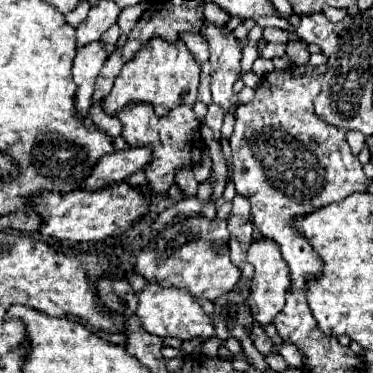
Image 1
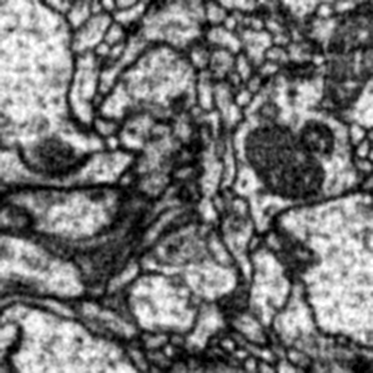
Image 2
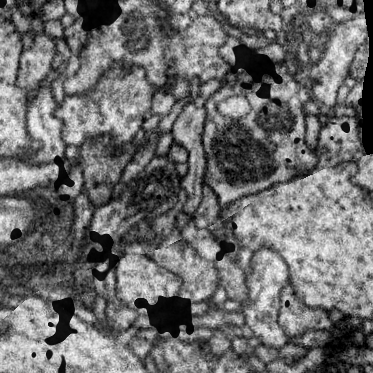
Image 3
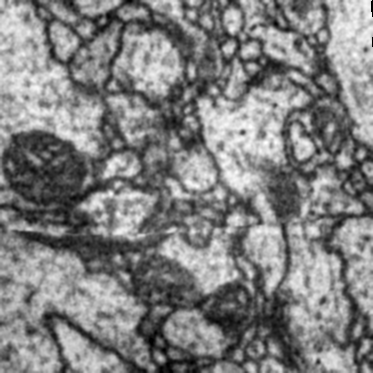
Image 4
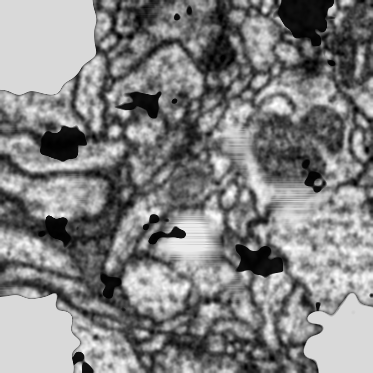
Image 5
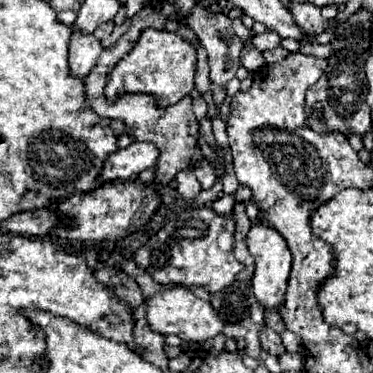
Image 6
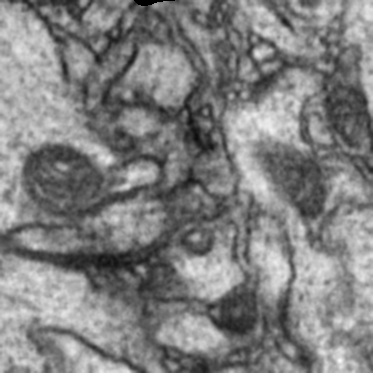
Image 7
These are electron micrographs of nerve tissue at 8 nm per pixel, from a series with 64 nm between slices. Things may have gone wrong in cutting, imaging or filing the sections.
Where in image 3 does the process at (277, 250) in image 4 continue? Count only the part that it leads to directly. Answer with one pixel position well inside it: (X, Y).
(268, 273)

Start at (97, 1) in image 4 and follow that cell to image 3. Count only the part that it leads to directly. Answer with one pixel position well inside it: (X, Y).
(35, 66)

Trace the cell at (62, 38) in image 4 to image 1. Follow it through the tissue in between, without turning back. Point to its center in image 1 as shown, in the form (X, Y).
(87, 66)

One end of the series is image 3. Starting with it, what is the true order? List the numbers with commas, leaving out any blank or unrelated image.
3, 5, 2, 1, 6, 7, 4

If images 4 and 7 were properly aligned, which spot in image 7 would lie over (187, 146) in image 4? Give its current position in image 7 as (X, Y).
(207, 150)

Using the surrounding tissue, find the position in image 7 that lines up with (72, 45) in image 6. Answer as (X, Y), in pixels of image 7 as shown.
(69, 62)

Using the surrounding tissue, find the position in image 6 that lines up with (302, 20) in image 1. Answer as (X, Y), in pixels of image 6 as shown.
(296, 12)

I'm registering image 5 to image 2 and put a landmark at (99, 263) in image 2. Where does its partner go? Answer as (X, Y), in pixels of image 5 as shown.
(102, 252)

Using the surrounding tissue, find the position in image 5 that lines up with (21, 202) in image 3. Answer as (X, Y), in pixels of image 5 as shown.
(59, 180)

